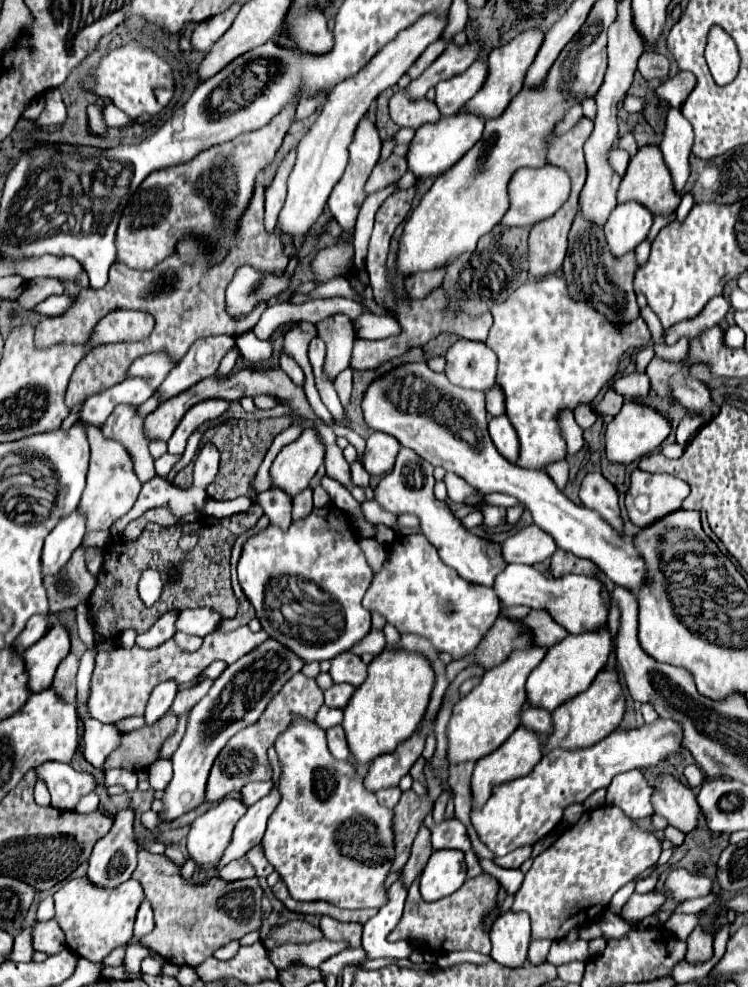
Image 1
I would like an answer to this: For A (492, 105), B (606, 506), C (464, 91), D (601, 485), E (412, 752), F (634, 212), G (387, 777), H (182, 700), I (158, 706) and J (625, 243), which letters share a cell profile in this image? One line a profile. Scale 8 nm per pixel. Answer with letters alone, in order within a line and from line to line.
A
B D
C
E G
F J
H
I

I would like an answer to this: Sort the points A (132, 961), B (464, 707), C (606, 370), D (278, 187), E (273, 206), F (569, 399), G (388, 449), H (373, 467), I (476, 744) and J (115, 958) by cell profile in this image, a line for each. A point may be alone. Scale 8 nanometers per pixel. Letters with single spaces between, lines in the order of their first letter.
A
B I
C F
D E
G H
J

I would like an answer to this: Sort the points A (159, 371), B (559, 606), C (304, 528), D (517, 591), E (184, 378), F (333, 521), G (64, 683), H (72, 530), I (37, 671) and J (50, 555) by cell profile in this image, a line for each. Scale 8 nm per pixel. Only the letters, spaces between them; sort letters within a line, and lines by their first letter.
A
B D
C F
E
G
H J
I

